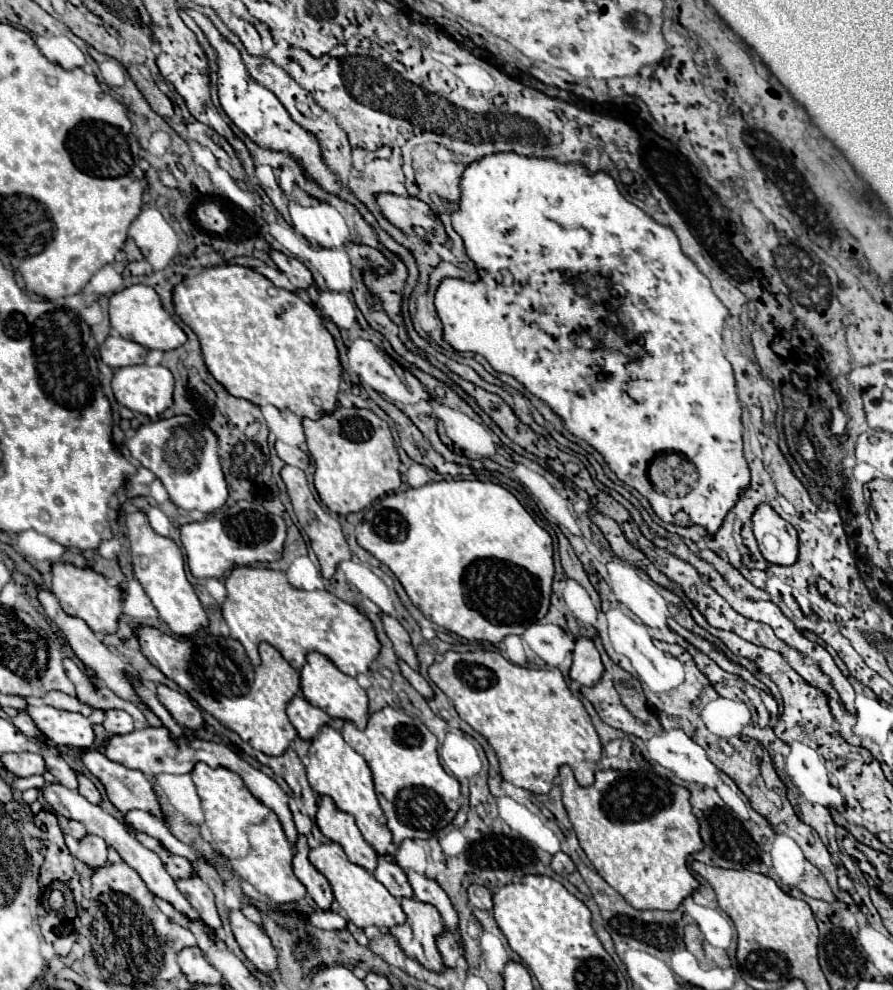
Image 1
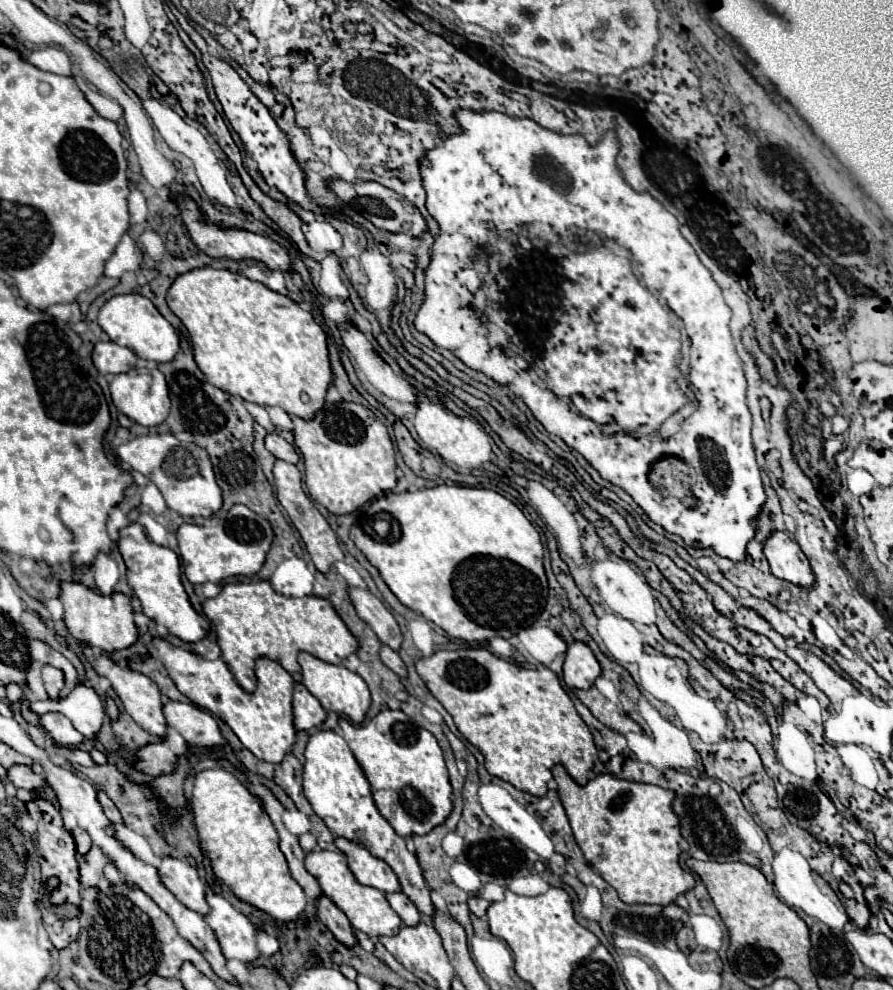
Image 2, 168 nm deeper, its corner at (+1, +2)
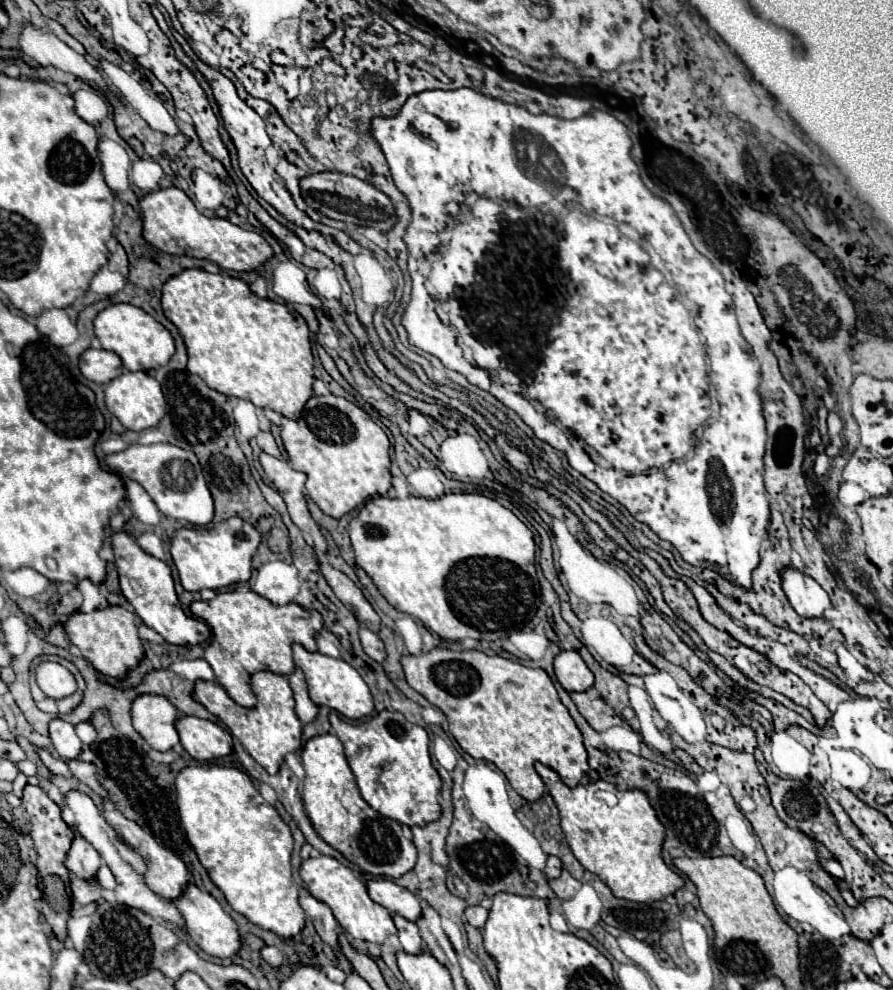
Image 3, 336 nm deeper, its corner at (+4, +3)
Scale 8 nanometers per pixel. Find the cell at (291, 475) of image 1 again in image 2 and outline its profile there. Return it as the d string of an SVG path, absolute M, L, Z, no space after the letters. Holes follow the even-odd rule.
M276 461L274 463L274 481L276 481L276 495L278 495L278 501L282 503L282 507L286 509L286 513L290 515L290 521L294 523L294 527L298 529L316 569L320 573L328 573L330 571L330 565L334 561L340 561L344 559L344 553L338 545L338 537L336 533L332 531L332 527L328 525L328 521L322 517L322 513L314 507L314 503L310 501L310 497L304 493L302 489L302 477L300 477L300 471L296 469L296 465L292 463L286 463L286 461Z

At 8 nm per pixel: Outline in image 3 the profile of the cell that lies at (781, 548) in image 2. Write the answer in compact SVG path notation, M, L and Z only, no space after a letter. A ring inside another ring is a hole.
M785 568L783 580L785 580L783 584L785 594L799 616L825 618L825 610L831 608L831 600L827 592L813 578L795 568Z

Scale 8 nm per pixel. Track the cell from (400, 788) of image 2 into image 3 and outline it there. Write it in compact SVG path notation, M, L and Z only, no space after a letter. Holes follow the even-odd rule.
M383 710L359 726L343 722L335 712L329 714L335 736L343 742L347 762L363 800L379 814L407 826L425 826L441 816L437 804L441 778L429 758L429 736L425 728L411 724L399 712Z

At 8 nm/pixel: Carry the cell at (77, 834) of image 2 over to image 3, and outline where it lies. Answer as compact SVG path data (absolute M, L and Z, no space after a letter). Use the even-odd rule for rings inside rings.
M75 840L71 844L71 850L67 852L65 866L77 878L93 880L93 878L97 878L97 870L101 866L101 856L87 840Z

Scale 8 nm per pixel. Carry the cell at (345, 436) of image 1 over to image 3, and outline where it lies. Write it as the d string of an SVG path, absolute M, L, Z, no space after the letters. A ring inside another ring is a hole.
M333 394L327 396L311 396L305 404L301 416L297 420L283 418L281 420L281 440L283 448L289 456L289 464L293 470L307 474L307 492L309 498L331 518L341 518L353 508L357 508L367 498L379 494L385 496L391 488L391 458L389 458L389 438L381 426L377 426L371 416L345 398L337 398Z

